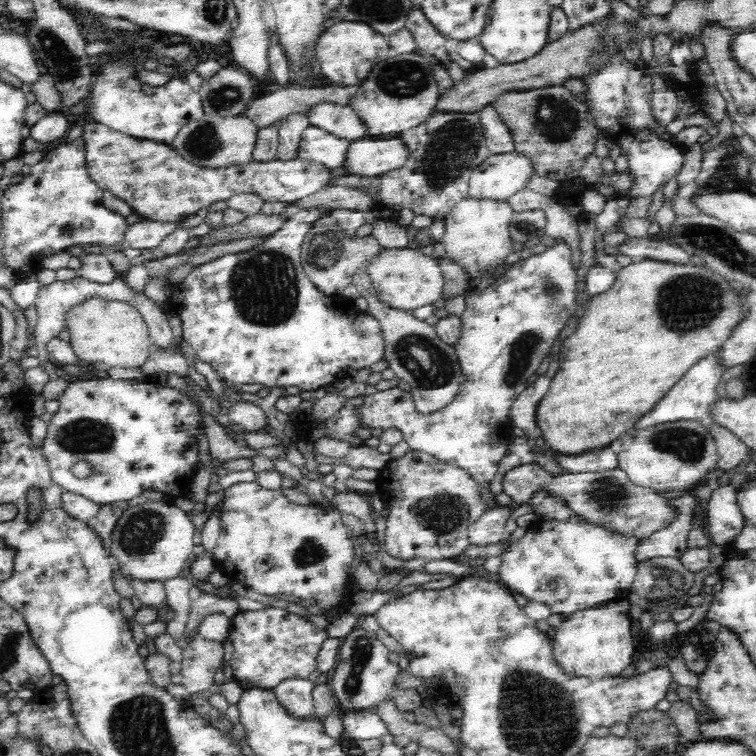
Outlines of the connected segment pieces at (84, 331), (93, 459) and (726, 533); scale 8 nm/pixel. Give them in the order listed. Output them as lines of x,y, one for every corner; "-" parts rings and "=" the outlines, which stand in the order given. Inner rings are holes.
92,295
71,306
63,318
63,330
70,334
69,345
80,362
102,363
111,368
142,369
148,360
152,341
144,315
130,301
=
85,376
77,379
71,379
68,388
64,390
64,394
61,394
58,398
58,410
50,416
48,425
46,428
46,436
39,444
39,451
41,457
45,460
45,465
48,467
52,480
65,492
81,496
90,502
93,502
96,506
102,507
113,502
128,501
131,498
139,495
146,490
157,490
162,492
165,499
170,501
178,497
189,496
190,484
193,483
193,478
197,473
196,462
198,462
198,444
197,436
198,431
196,426
200,422
200,410
194,401
192,401
184,393
178,389
168,387
166,384
156,383
153,380
149,382
142,380
130,380
130,379
111,379
106,376
-
78,462
88,462
90,464
90,474
80,478
74,474
74,466
=
730,483
720,484
712,488
704,504
707,536
716,546
725,547
731,543
744,524
737,508
736,491

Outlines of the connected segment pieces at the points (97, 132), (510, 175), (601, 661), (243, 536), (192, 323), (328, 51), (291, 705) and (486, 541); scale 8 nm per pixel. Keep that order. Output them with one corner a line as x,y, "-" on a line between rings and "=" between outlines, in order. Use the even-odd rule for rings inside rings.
84,122
79,142
84,147
85,173
100,190
122,198
142,219
176,223
208,203
236,193
254,192
268,202
291,203
324,188
330,169
311,161
268,160
220,168
195,166
165,143
125,136
108,127
=
511,154
490,155
469,174
469,196
504,201
533,174
532,163
526,157
=
626,598
608,602
598,608
587,609
566,617
552,638
553,662
565,676
576,678
614,678
636,662
636,650
632,636
632,619
=
256,481
228,487
221,492
221,499
220,510
217,510
220,532
212,556
232,582
240,582
262,596
284,594
288,600
314,599
324,614
341,604
340,594
350,583
348,571
354,556
354,545
348,536
348,527
342,524
337,511
313,506
306,508
306,505
290,501
281,489
270,490
=
313,206
301,208
293,218
281,229
270,236
264,236
260,242
250,245
248,248
238,252
223,252
220,256
213,258
210,262
192,267
192,270
182,278
182,280
170,279
171,289
168,298
170,312
176,314
182,322
183,341
191,348
191,352
202,362
210,364
217,375
228,383
252,384
261,383
272,388
282,386
286,388
290,385
298,386
302,391
316,390
325,385
334,384
344,380
347,376
362,369
371,368
374,362
378,362
380,357
384,357
384,341
381,331
381,324
372,315
362,312
354,305
343,306
336,298
320,294
310,279
307,277
303,264
301,263
301,250
304,240
308,234
316,227
319,221
329,216
330,207
=
336,22
330,25
314,44
314,56
319,60
321,71
334,86
359,86
378,62
390,56
387,37
374,32
360,22
=
289,678
271,688
279,702
295,716
314,716
312,691
315,682
309,679
=
506,505
484,511
472,524
468,525
469,544
490,546
500,542
500,539
506,536
504,525
511,512

